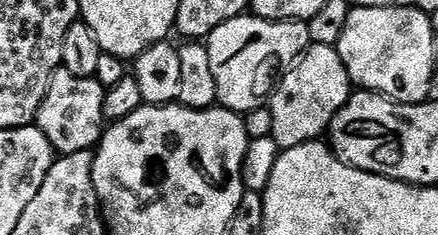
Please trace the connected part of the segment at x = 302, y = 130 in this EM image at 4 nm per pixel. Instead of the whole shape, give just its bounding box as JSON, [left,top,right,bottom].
[268,44,352,149]

